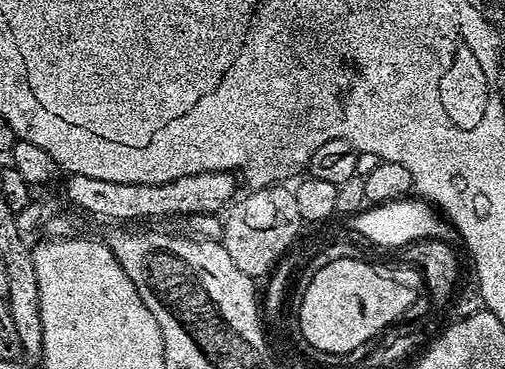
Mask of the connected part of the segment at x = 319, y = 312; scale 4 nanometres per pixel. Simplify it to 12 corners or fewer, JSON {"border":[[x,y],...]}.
{"border":[[334,259],[301,291],[299,330],[348,353],[415,300],[366,260]]}

